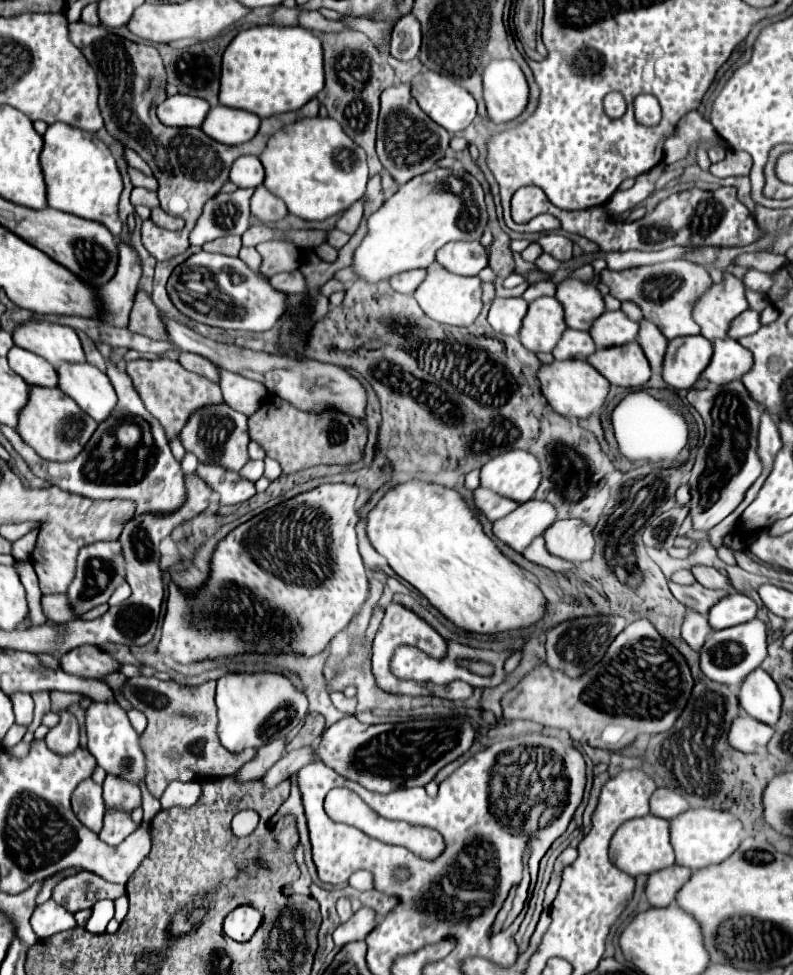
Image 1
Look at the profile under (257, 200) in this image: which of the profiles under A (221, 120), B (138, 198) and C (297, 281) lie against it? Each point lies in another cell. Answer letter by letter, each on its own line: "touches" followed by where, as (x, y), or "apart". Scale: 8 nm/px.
A: apart
B: apart
C: apart

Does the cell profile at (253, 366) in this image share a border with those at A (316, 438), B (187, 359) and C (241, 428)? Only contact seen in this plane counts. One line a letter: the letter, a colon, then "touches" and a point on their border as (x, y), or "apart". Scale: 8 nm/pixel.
A: touches (319, 411)
B: touches (199, 354)
C: apart

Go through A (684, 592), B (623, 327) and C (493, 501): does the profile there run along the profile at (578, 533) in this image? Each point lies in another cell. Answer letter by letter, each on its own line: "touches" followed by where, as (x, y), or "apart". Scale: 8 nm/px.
A: apart
B: apart
C: apart

